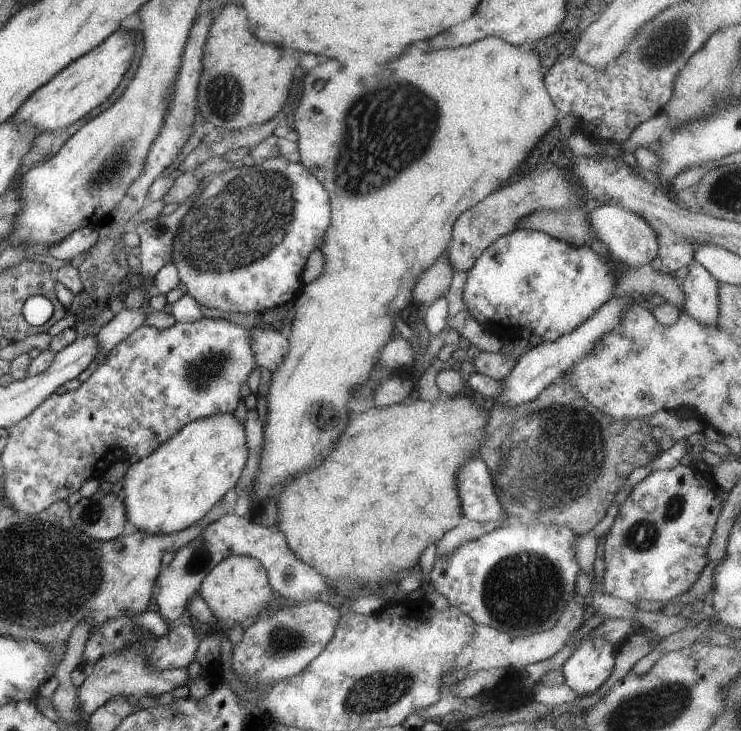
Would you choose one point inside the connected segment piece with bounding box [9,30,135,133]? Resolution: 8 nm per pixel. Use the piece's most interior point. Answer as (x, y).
(85, 83)

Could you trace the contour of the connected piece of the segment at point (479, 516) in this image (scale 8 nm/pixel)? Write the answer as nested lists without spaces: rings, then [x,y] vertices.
[[[474,456],[458,468],[456,486],[464,520],[483,523],[504,517],[491,472],[481,456]]]

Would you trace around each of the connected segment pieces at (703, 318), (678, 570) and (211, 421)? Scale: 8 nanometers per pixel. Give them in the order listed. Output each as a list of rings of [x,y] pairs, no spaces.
[[[698,261],[689,264],[688,276],[681,280],[686,293],[686,311],[696,322],[706,326],[717,326],[719,282]]]
[[[678,465],[658,469],[635,484],[630,496],[620,505],[608,532],[605,533],[604,578],[602,590],[607,595],[636,604],[639,600],[664,602],[688,591],[698,580],[708,560],[708,546],[723,509],[724,500],[715,493],[710,480],[694,466]]]
[[[233,413],[212,414],[188,422],[178,434],[174,434],[170,440],[154,449],[150,456],[130,464],[122,486],[128,522],[146,534],[167,535],[188,528],[210,513],[214,504],[220,502],[230,488],[235,488],[247,459],[244,422],[239,421]]]

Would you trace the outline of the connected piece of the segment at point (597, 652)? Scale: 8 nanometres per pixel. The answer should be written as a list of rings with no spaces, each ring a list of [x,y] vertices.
[[[592,636],[576,646],[563,666],[565,682],[580,696],[594,694],[612,674],[616,642]]]

